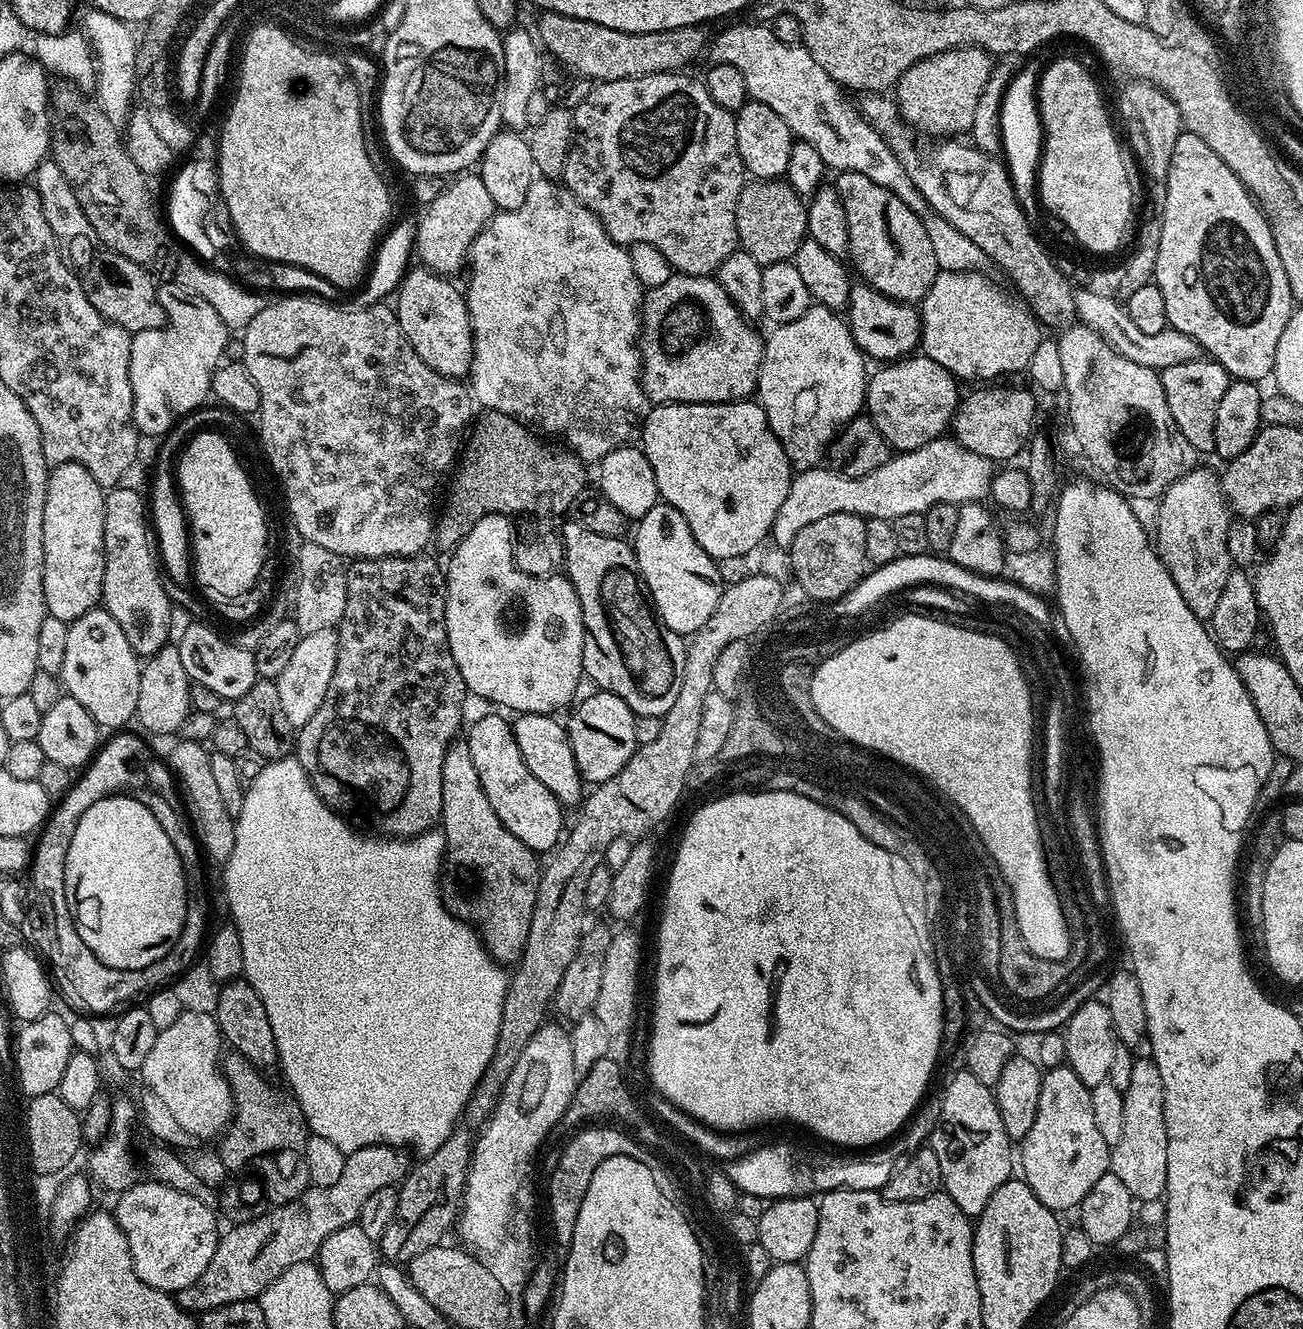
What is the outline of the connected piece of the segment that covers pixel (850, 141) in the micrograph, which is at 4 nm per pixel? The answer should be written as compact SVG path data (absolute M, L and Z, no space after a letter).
M751 23L736 24L733 28L718 33L717 36L715 33L710 40L711 63L735 66L746 81L749 97L770 106L770 110L774 110L774 114L778 114L778 118L782 118L782 122L786 122L786 126L790 126L796 140L810 142L810 146L814 146L814 150L818 150L818 154L822 154L822 162L829 169L836 168L837 173L866 174L866 178L870 178L870 182L878 182L878 186L883 186L884 189L890 190L890 194L902 198L902 202L906 202L906 206L916 204L916 200L920 200L922 194L918 194L918 188L910 182L910 176L904 169L904 162L894 151L893 145L889 144L880 132L868 124L868 121L860 115L860 109L855 103L851 104L844 97L847 95L842 91L840 85L832 81L830 74L826 74L826 70L822 70L819 59L813 53L811 56L804 49L803 43L778 42L778 38L774 38L772 29L767 23Z

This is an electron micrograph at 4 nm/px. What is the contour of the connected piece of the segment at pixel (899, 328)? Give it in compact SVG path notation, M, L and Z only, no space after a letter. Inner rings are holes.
M863 282L853 283L849 287L846 323L860 351L865 357L872 359L873 356L880 360L876 362L903 360L904 357L913 355L922 335L920 314L913 305L904 304L901 300L891 300L889 296L883 296Z

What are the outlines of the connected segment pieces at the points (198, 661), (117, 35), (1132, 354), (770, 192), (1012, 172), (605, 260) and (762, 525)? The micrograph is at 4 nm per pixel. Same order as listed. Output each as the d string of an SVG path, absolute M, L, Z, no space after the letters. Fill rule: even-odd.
M188 622L184 628L184 633L180 636L178 647L182 666L186 666L186 674L192 684L206 686L206 690L214 690L214 694L220 696L221 701L235 702L254 686L256 681L256 657L253 649L243 648L240 644L231 644L228 640L223 640L212 628L207 628L200 622Z
M88 10L84 16L83 35L87 36L96 58L96 86L94 99L102 114L120 126L133 111L132 98L137 95L138 73L135 68L137 37L127 23L99 10Z
M1089 288L1077 289L1073 300L1077 319L1088 328L1094 329L1111 348L1118 350L1124 358L1130 359L1130 362L1135 362L1138 366L1146 366L1147 369L1161 372L1166 366L1178 366L1179 363L1194 361L1201 357L1200 344L1171 326L1164 328L1159 334L1143 333L1130 318L1127 307L1121 301L1094 294Z
M749 179L738 194L736 229L739 247L761 266L791 260L808 234L808 210L805 197L789 186L787 179Z
M1029 57L1029 61L1017 73L1013 73L1000 107L1001 151L1004 164L1019 204L1030 222L1036 220L1038 210L1040 211L1037 190L1039 162L1043 155L1043 124L1040 120L1038 89L1044 64L1036 58L1038 57Z
M552 178L533 179L530 190L526 194L526 202L522 202L518 210L497 211L493 215L474 238L466 261L467 272L469 271L466 299L472 327L470 392L481 409L501 412L512 416L515 420L523 420L537 433L563 442L582 462L589 462L588 460L598 462L615 448L629 443L628 435L631 434L635 424L637 427L646 408L644 388L640 384L640 349L638 347L640 306L644 302L646 288L645 285L640 285L640 276L636 273L628 252L629 249L625 245L613 242L610 234L606 234L606 230L601 226L599 218L571 190Z
M752 398L736 400L732 404L657 404L647 409L642 420L642 428L643 424L644 444L642 443L642 450L646 454L650 466L654 466L654 478L658 482L660 500L674 506L674 510L678 510L678 514L682 514L682 518L686 518L686 526L690 526L690 534L694 534L698 546L702 546L702 550L706 550L706 554L710 554L713 560L718 561L722 558L746 554L748 550L763 545L769 539L775 515L778 514L782 502L786 499L787 491L790 490L794 477L794 466L789 462L786 450L782 450L782 442L778 442L774 430L770 430L764 407L761 404Z

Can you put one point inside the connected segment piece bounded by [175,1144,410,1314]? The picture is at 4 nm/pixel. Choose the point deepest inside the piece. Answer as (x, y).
(250, 1257)

